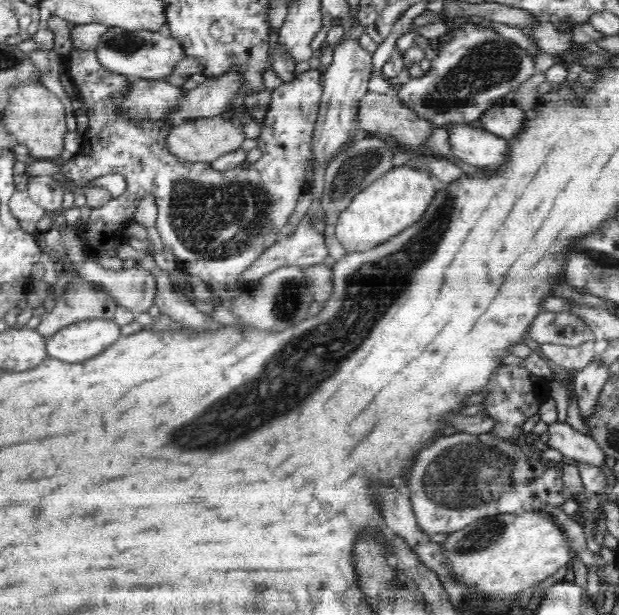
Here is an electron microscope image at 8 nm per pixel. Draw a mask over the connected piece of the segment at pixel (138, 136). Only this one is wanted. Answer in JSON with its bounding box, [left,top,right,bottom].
[25,48,323,301]

